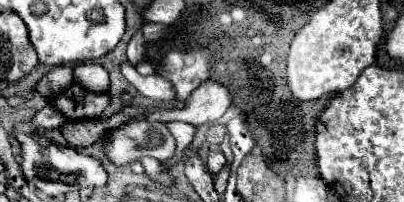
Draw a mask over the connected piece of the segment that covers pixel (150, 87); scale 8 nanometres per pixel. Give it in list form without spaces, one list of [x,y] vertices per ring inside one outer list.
[[[123,63],[121,65],[121,71],[123,75],[127,77],[127,81],[131,85],[135,85],[135,89],[149,97],[149,99],[155,99],[159,103],[169,103],[169,101],[177,101],[177,91],[173,87],[173,83],[161,75],[149,75],[149,77],[143,77],[139,75],[129,63]]]

